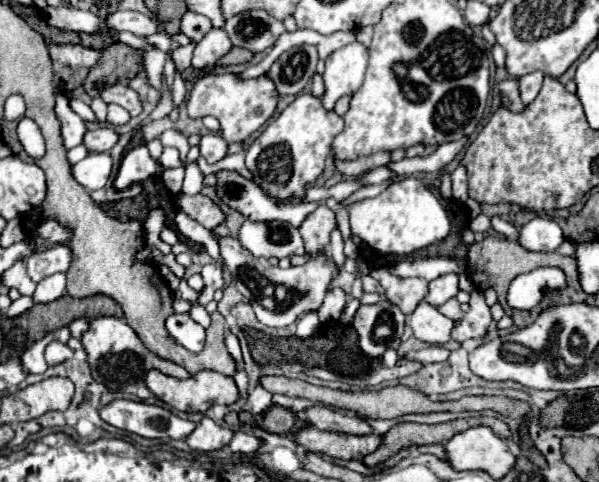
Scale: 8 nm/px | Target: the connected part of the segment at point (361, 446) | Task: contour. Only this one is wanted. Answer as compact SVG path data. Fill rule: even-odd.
M310 426L296 432L296 444L304 446L308 452L320 452L340 460L362 460L366 454L374 452L378 444L382 444L382 438L378 434L354 436Z

